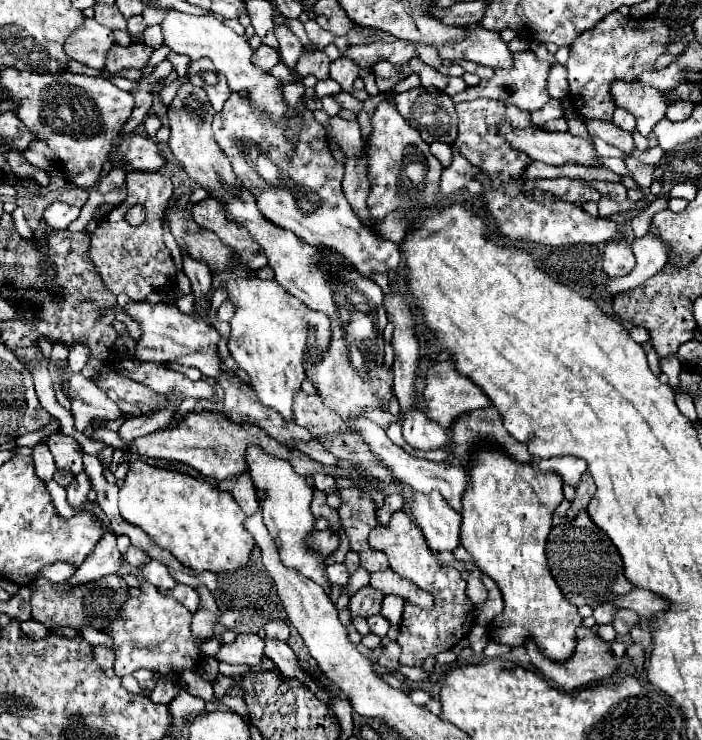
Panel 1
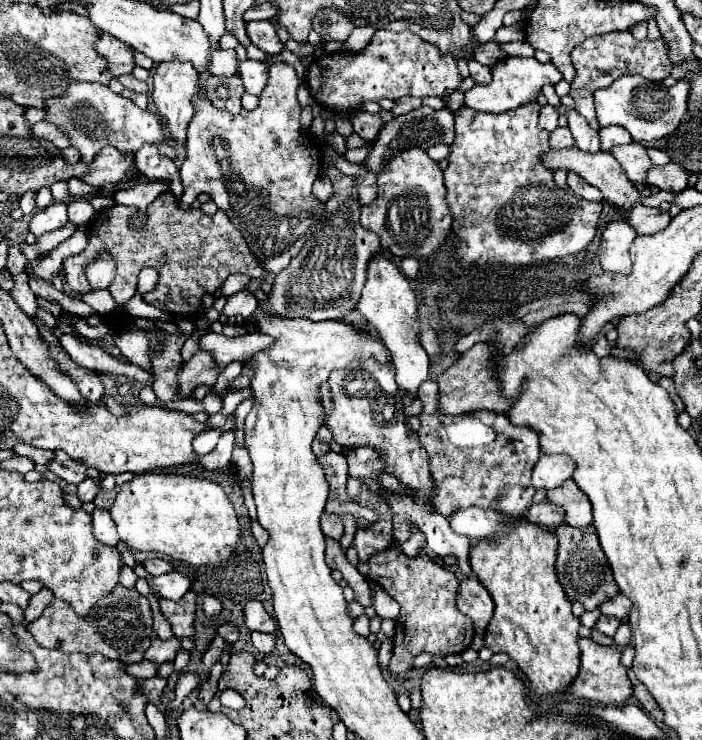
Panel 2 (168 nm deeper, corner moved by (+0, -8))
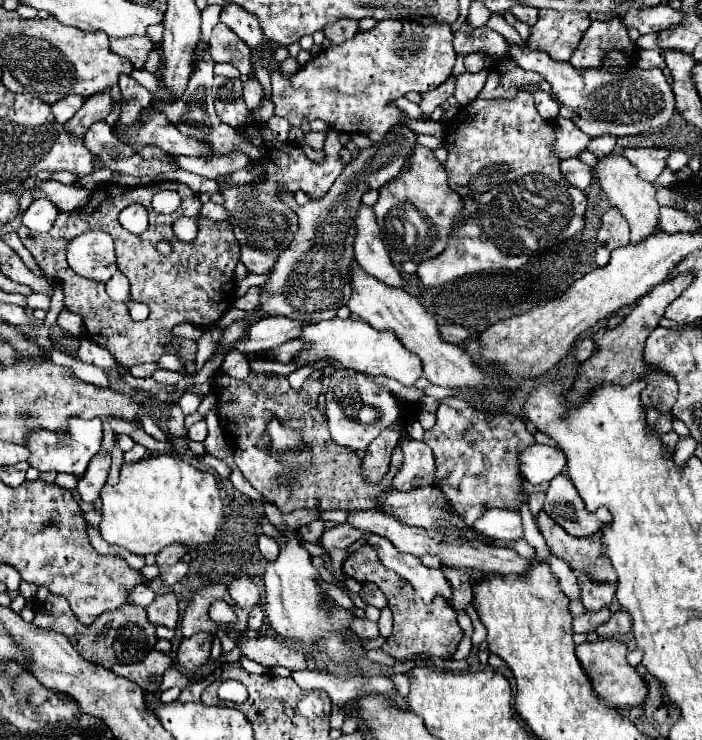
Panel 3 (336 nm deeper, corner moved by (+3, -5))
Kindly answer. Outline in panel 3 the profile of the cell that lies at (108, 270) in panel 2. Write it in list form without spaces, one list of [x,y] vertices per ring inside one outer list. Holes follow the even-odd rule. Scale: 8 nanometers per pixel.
[[[89,231],[75,237],[67,245],[67,263],[77,275],[107,283],[117,271],[111,235]]]

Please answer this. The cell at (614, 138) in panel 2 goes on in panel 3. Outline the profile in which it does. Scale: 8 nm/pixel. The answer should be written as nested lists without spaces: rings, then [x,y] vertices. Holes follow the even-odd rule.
[[[603,135],[599,139],[591,139],[591,143],[587,145],[587,149],[599,157],[599,155],[607,155],[615,149],[615,143],[617,143],[617,137],[615,135]]]

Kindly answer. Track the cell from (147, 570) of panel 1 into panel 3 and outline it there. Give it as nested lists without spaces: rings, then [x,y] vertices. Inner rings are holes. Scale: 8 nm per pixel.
[[[179,561],[179,563],[175,563],[175,565],[167,565],[167,567],[161,567],[161,581],[163,581],[163,585],[167,585],[167,587],[171,587],[171,585],[175,585],[175,583],[179,583],[183,577],[187,575],[187,563],[185,561]]]

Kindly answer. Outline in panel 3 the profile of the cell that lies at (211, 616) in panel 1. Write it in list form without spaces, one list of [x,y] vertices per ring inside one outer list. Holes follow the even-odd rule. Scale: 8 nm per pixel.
[[[165,593],[159,595],[149,607],[147,607],[147,617],[153,625],[165,625],[167,629],[177,627],[179,619],[179,605],[175,593]]]

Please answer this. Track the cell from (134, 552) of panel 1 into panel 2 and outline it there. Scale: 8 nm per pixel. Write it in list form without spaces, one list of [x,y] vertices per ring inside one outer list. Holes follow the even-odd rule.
[[[150,558],[150,560],[144,560],[144,568],[146,568],[148,574],[152,574],[152,576],[168,574],[168,572],[174,570],[174,566],[172,566],[168,560],[162,560],[162,558]]]

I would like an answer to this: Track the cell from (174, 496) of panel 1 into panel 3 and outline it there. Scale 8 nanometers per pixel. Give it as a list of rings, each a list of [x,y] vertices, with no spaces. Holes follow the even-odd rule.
[[[149,457],[137,463],[123,463],[121,477],[115,487],[105,485],[101,489],[101,511],[103,521],[99,525],[101,537],[111,543],[129,549],[135,555],[157,555],[173,543],[183,543],[185,547],[201,547],[213,543],[219,525],[223,523],[223,505],[219,497],[219,485],[213,473],[195,469],[179,457]]]

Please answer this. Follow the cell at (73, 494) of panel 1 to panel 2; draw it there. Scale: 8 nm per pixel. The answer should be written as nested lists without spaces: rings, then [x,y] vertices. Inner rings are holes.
[[[86,478],[86,482],[80,482],[78,484],[78,498],[82,502],[92,502],[98,492],[100,492],[100,488],[96,486],[94,478]]]

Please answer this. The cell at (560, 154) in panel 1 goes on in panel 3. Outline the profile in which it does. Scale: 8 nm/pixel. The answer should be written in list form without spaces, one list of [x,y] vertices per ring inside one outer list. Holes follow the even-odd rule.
[[[617,153],[603,155],[597,159],[597,165],[593,167],[593,177],[599,181],[603,193],[607,199],[623,213],[631,227],[631,243],[639,243],[647,235],[657,231],[657,215],[659,215],[659,203],[655,201],[655,187],[643,179],[637,177],[637,169]]]

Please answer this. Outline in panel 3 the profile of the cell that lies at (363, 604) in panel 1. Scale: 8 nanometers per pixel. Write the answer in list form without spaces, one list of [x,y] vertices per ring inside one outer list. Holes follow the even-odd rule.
[[[317,519],[317,521],[313,521],[313,523],[309,523],[309,525],[303,527],[301,537],[305,537],[305,541],[315,543],[315,545],[321,547],[321,535],[323,535],[323,531],[325,531],[325,523],[321,519]]]

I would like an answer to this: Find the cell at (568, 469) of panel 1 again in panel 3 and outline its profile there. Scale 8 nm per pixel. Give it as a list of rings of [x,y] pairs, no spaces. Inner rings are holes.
[[[533,445],[527,447],[521,457],[521,473],[531,485],[539,485],[543,481],[551,481],[565,467],[565,455],[557,447],[549,445]]]

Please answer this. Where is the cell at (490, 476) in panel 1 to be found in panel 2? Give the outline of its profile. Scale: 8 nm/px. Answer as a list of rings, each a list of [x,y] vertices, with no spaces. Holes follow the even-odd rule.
[[[524,518],[518,520],[518,526],[510,534],[480,540],[470,550],[472,572],[494,600],[494,616],[486,628],[486,646],[494,652],[508,654],[520,666],[520,670],[530,680],[532,700],[564,692],[574,682],[580,668],[580,648],[578,648],[580,620],[572,614],[570,600],[556,578],[556,568],[554,568],[556,550],[558,542],[554,538],[554,532],[530,524]]]

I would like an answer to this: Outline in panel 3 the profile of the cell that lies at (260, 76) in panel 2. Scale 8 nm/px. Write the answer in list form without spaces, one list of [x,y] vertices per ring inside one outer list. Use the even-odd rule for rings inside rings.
[[[249,77],[249,79],[245,81],[245,85],[243,85],[243,99],[245,99],[249,111],[253,111],[253,109],[259,105],[261,97],[263,97],[263,87],[261,87],[261,83],[259,83],[255,77]]]

